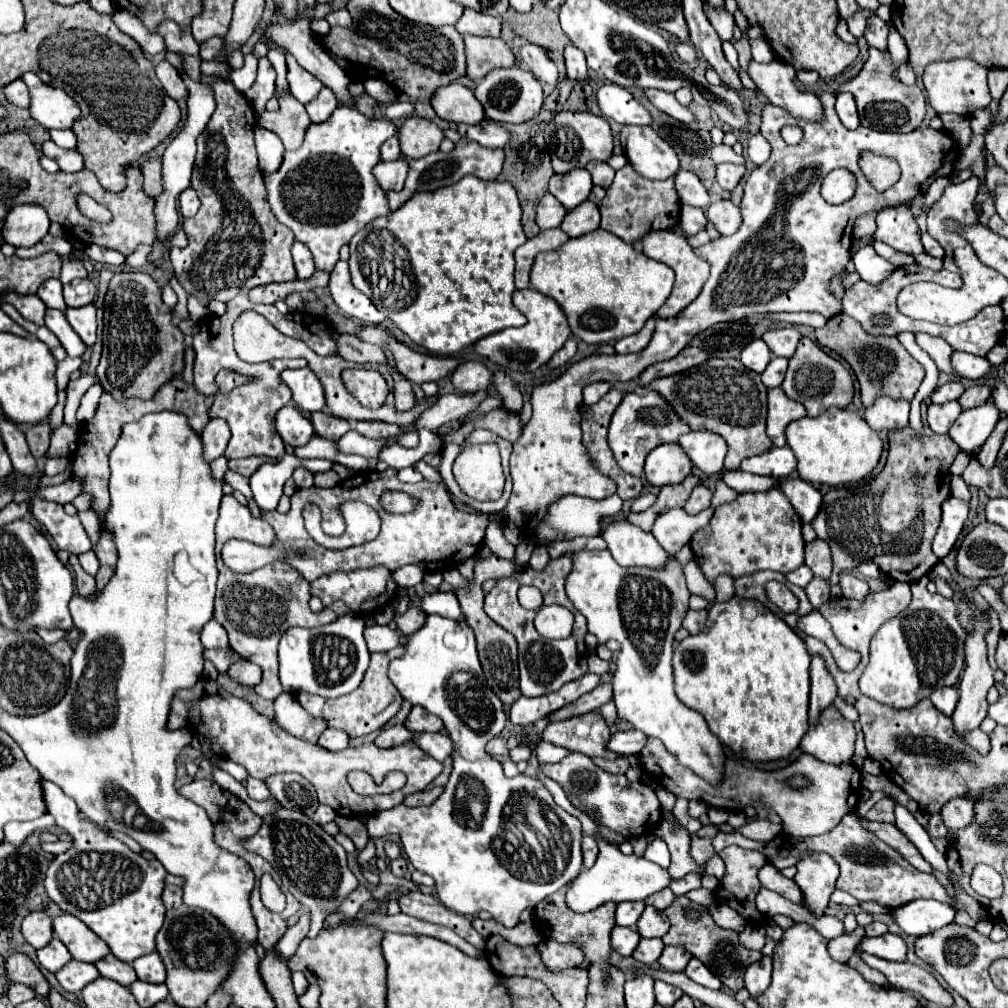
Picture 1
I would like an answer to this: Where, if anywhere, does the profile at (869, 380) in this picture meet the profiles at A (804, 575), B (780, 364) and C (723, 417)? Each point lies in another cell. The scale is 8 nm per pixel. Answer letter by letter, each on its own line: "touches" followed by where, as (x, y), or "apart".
A: apart
B: apart
C: apart

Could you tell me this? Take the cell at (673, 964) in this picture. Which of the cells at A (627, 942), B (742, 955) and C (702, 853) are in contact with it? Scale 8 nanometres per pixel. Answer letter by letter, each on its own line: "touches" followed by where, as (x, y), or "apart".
A: apart
B: touches (681, 947)
C: apart

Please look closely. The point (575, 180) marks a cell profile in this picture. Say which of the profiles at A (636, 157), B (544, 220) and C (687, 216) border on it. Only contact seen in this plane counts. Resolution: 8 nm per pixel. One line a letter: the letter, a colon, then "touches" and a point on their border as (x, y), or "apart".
A: apart
B: touches (558, 200)
C: apart

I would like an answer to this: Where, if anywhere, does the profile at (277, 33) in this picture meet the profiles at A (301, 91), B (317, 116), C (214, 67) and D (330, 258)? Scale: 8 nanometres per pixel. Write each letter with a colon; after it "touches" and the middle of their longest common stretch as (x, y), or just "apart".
A: touches (306, 69)
B: touches (333, 93)
C: apart
D: touches (347, 106)

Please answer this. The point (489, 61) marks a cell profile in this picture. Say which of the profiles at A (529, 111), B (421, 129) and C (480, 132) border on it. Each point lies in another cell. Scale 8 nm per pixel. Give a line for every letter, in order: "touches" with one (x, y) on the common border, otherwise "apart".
A: touches (497, 68)
B: apart
C: apart

